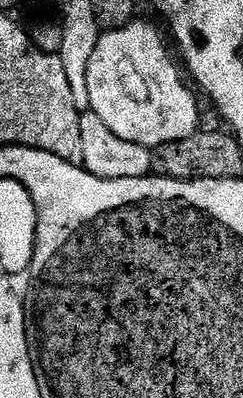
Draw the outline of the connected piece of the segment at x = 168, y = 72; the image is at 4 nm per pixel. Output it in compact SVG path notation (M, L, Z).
M133 20L117 30L101 33L98 48L94 48L94 56L90 58L86 84L90 87L91 113L96 114L114 136L155 148L181 142L197 133L201 125L200 110L192 95L193 87L186 81L174 54L172 59L159 28L140 21Z

